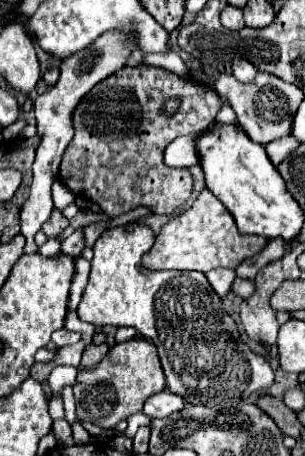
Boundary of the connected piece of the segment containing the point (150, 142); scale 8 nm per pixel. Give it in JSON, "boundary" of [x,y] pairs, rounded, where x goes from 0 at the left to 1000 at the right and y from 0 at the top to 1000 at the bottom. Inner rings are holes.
{"boundary":[[[452,143],[452,147],[407,147],[393,160],[328,178],[295,195],[269,221],[249,230],[236,248],[243,274],[243,305],[210,331],[197,357],[197,397],[262,432],[282,432],[334,454],[354,476],[380,476],[420,467],[446,454],[485,454],[498,467],[557,471],[577,454],[590,454],[630,423],[630,384],[616,371],[570,371],[538,362],[538,327],[577,300],[616,296],[636,287],[669,287],[708,261],[728,221],[715,204],[662,182],[603,178],[577,160],[544,156],[505,143]],[[584,208],[597,230],[570,257],[531,252],[531,226],[551,213]]]}

